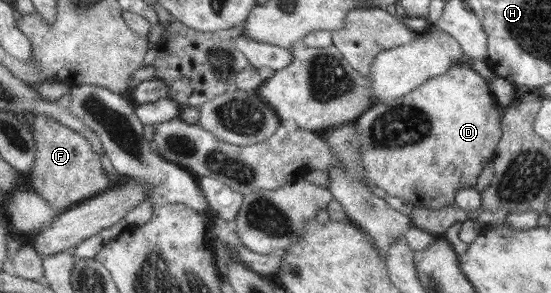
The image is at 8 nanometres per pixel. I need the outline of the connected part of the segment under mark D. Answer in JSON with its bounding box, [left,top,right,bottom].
[355,62,504,208]

